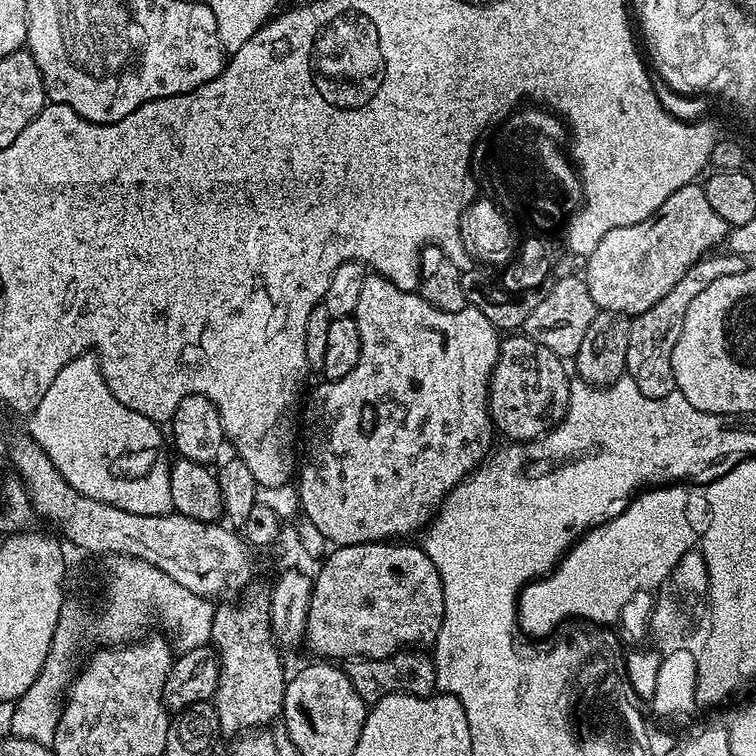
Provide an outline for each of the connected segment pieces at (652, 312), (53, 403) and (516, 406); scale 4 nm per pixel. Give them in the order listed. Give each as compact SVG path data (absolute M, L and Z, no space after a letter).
M727 250L720 251L700 259L682 276L678 286L674 286L666 298L658 298L650 310L631 317L630 343L626 345L626 374L634 378L638 390L642 390L646 398L661 400L663 396L676 391L672 351L678 343L678 334L682 334L682 322L686 322L686 310L690 310L690 302L694 302L695 296L702 294L710 282L718 282L718 278L726 278L726 274L738 274L749 268L749 261L745 257Z
M85 354L74 358L71 364L62 366L58 370L58 378L50 382L50 390L38 402L38 406L27 417L28 432L27 435L54 462L56 469L82 494L86 494L95 500L104 500L108 494L112 494L112 488L108 488L108 472L116 472L116 468L132 468L132 464L167 464L170 462L168 453L164 453L164 444L166 448L166 436L162 433L161 425L154 423L150 418L130 410L110 390L110 386L100 375L100 365L97 363L97 357L92 354Z
M508 334L501 339L498 362L488 378L488 413L497 433L505 432L512 442L539 440L563 420L570 398L570 372L564 369L565 361L555 356L546 346L523 334Z

